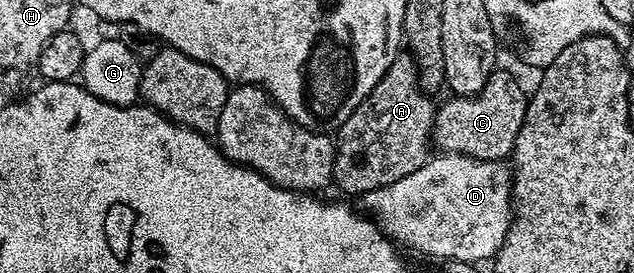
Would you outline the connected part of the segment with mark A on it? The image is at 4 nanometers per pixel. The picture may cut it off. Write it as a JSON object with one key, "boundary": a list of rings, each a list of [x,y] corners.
{"boundary":[[[400,54],[388,66],[384,78],[376,82],[372,94],[336,129],[333,179],[336,188],[338,184],[340,191],[360,198],[365,192],[400,182],[412,170],[420,170],[432,155],[436,104],[430,100],[433,99],[418,86],[413,56]]]}

